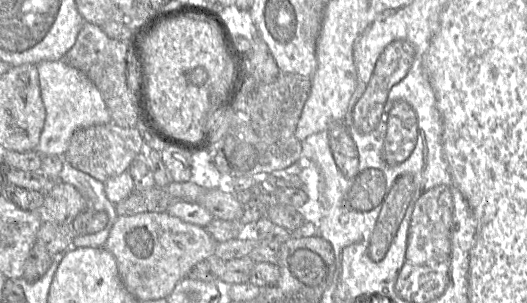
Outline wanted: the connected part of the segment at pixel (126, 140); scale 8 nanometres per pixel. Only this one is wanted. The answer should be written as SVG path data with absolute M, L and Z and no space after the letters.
M113 122L76 130L63 158L74 168L105 183L126 171L136 155L142 151L143 138L136 127L123 128Z

